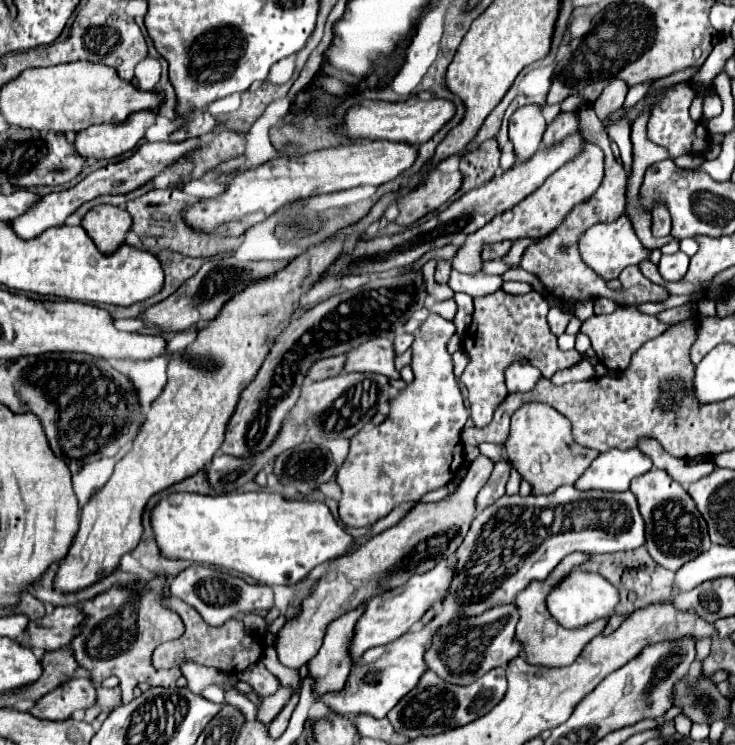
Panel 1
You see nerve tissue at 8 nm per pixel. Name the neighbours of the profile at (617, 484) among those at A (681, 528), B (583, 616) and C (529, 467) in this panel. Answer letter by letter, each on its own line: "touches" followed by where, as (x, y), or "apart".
A: touches (638, 476)
B: apart
C: touches (586, 469)

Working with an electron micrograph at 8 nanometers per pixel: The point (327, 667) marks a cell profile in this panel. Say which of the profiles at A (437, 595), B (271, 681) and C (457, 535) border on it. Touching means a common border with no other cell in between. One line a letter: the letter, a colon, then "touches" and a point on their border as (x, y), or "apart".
A: touches (354, 632)
B: apart
C: touches (329, 624)

